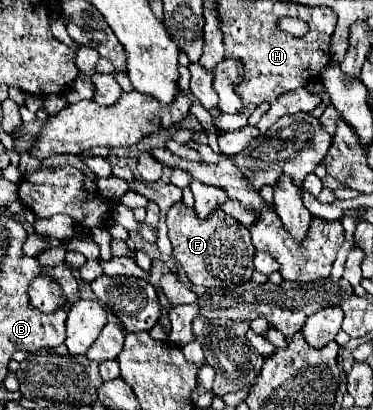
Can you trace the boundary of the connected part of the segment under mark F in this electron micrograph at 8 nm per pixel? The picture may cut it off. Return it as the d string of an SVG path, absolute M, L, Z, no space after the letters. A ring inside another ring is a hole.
M176 202L166 214L166 226L174 248L172 256L184 268L192 284L206 288L230 288L250 280L254 272L252 258L256 252L250 242L250 232L224 210L218 208L210 216L200 218L194 208Z

